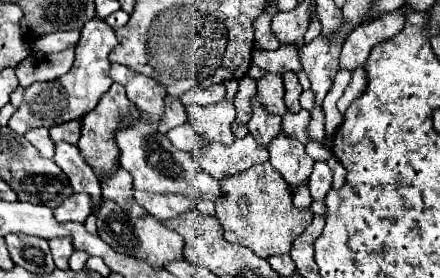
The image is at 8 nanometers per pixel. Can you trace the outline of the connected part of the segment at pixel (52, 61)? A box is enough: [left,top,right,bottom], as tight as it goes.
[16,45,76,87]

